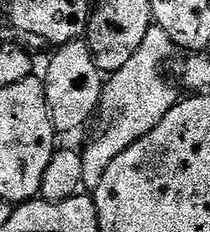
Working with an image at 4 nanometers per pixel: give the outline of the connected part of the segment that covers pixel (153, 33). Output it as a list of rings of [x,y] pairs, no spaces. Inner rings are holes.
[[[153,25],[146,33],[146,38],[142,40],[142,45],[138,45],[134,57],[130,57],[130,61],[126,61],[122,69],[107,76],[99,110],[99,114],[102,117],[104,115],[107,124],[100,135],[82,147],[84,156],[82,181],[85,188],[95,189],[102,181],[102,177],[106,177],[110,161],[114,161],[114,157],[126,153],[130,145],[146,137],[146,133],[150,133],[150,129],[154,129],[154,125],[158,125],[158,121],[162,121],[162,117],[166,117],[166,113],[170,113],[170,109],[174,109],[174,105],[180,102],[182,95],[181,92],[176,92],[177,84],[175,82],[172,84],[164,76],[164,66],[171,61],[172,54],[177,54],[177,51],[170,41],[170,36],[160,27]]]

